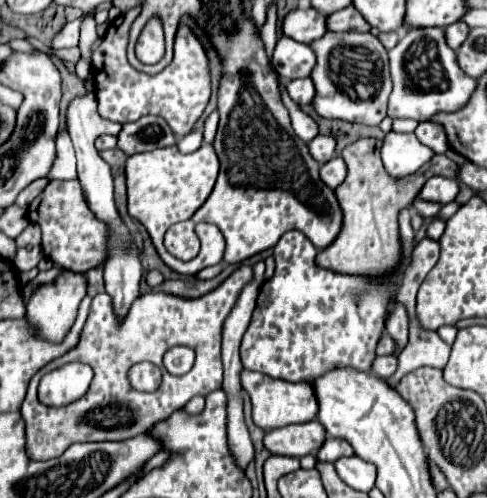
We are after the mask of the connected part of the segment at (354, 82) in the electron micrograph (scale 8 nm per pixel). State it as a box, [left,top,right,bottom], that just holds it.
[311,32,391,126]

